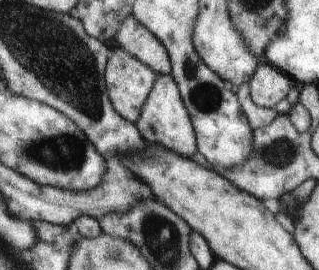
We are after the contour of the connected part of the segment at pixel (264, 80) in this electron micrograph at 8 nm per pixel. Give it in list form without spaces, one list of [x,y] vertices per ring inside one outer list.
[[[261,62],[261,66],[255,70],[255,74],[249,80],[251,102],[255,102],[259,108],[275,108],[277,102],[287,98],[293,86],[297,84],[289,76],[285,76],[281,70],[273,68],[271,64]]]

